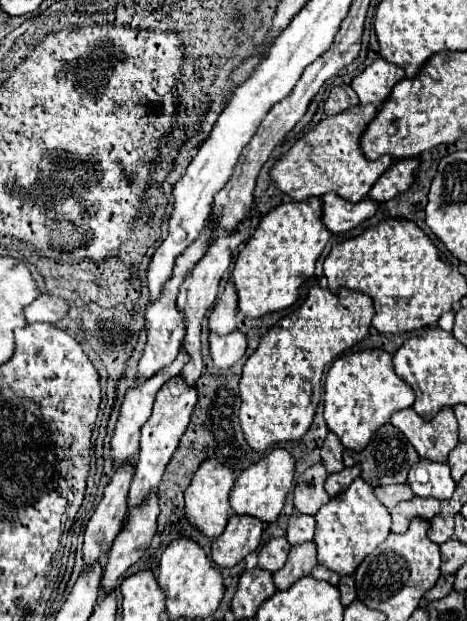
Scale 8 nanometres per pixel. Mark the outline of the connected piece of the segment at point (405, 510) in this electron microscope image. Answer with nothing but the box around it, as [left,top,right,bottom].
[391,497,441,533]

